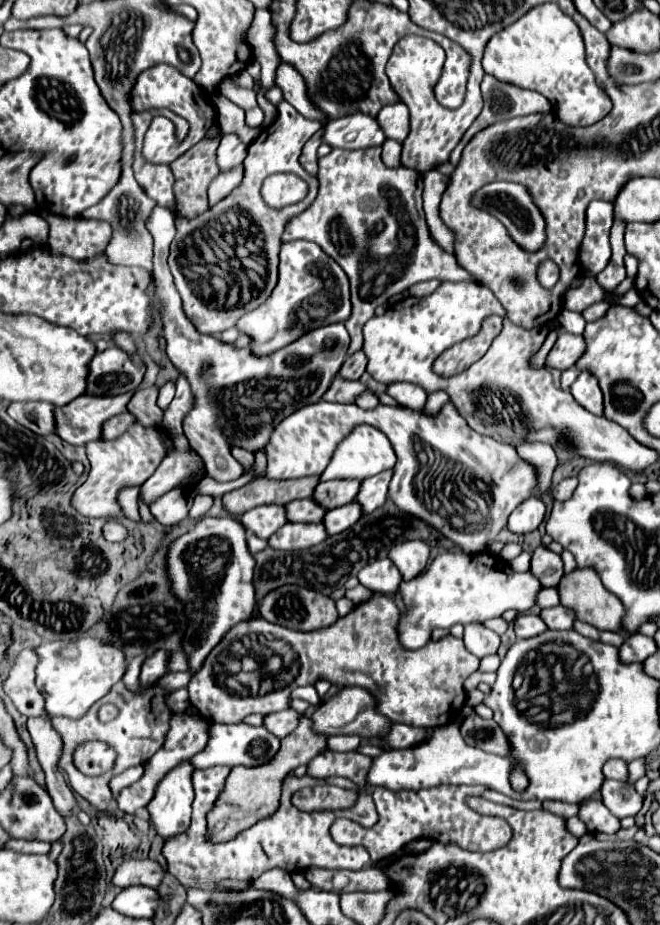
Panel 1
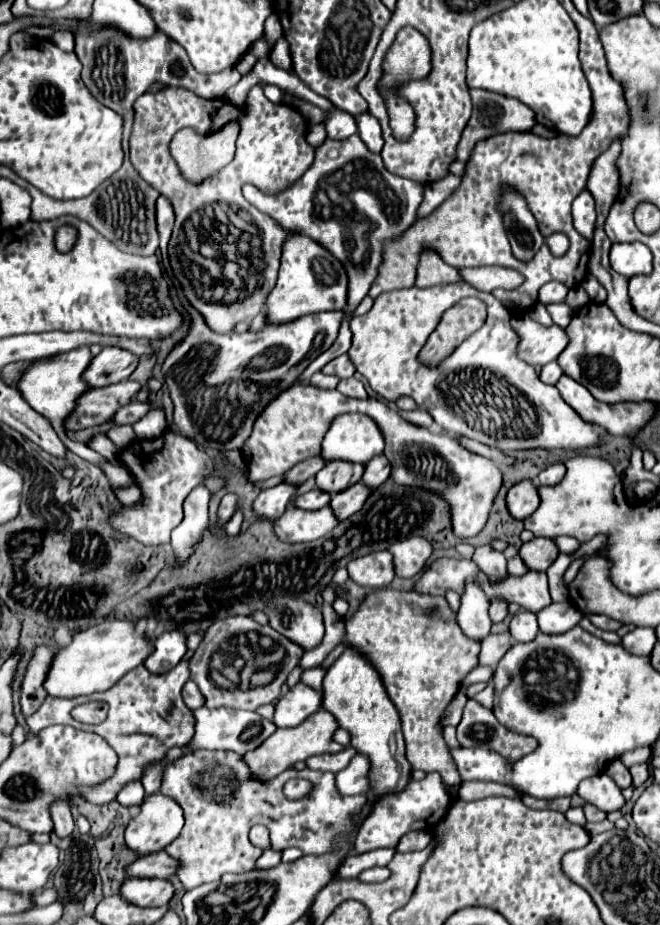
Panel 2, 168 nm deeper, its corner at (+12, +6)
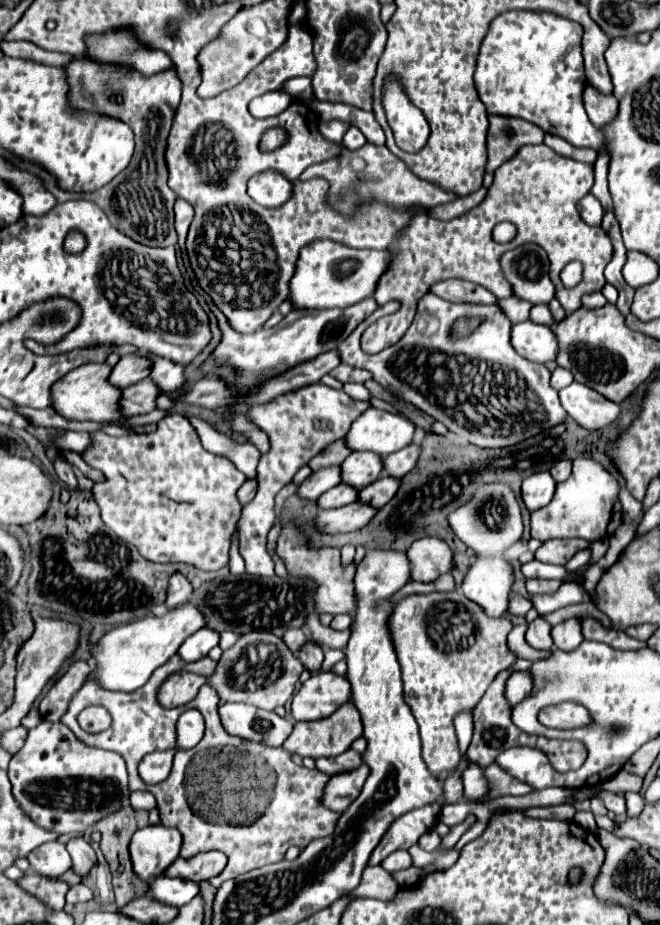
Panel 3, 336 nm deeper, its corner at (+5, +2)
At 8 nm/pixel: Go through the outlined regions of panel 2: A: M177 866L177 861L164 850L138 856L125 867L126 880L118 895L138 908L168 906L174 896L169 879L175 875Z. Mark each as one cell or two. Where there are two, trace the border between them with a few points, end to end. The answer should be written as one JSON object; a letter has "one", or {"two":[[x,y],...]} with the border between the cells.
{"A":{"two":[[126,878],[157,877],[168,879]]}}

